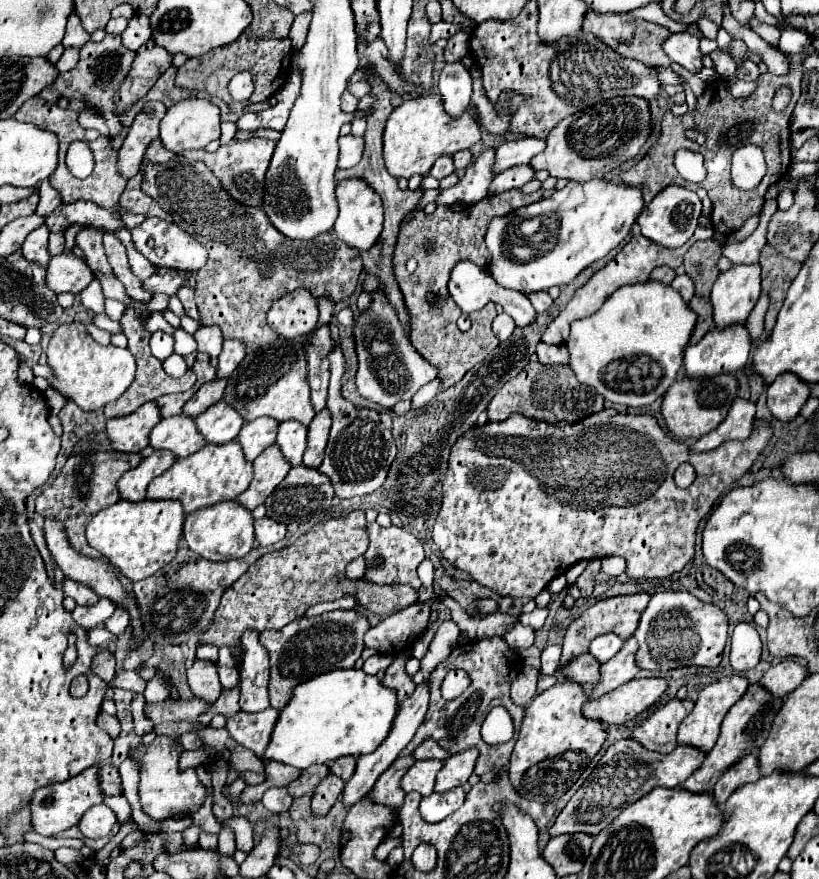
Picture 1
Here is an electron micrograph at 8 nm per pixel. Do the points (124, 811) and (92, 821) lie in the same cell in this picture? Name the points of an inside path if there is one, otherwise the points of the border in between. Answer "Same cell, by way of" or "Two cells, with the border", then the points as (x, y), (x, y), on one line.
Two cells, with the border (104, 802), (106, 805), (108, 805), (108, 807), (110, 807), (110, 809), (112, 809), (112, 811), (114, 811), (119, 822)

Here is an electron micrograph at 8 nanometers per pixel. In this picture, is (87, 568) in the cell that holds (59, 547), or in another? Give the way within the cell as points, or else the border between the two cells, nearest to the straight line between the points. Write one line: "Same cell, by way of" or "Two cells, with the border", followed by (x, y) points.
Same cell, by way of (72, 559)

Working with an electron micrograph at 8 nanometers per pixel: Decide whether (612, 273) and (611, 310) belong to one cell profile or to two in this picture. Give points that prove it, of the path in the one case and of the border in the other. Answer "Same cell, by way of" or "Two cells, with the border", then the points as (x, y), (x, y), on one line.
Two cells, with the border (566, 344), (571, 324), (574, 321), (584, 319), (584, 317), (589, 317), (596, 313), (616, 289), (624, 285), (645, 283), (650, 280)

